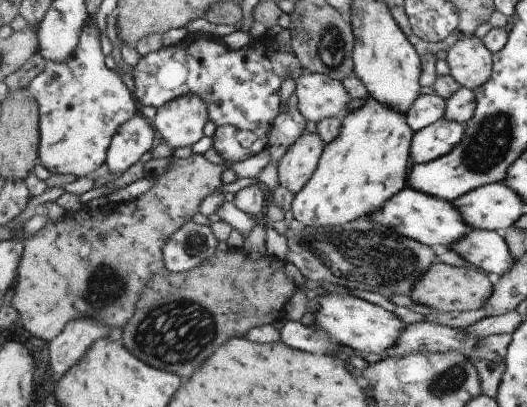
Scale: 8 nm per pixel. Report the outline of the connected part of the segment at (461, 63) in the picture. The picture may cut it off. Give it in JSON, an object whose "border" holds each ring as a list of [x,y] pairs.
{"border":[[[478,37],[458,41],[448,51],[446,61],[456,81],[472,91],[478,90],[493,77],[493,54]]]}

